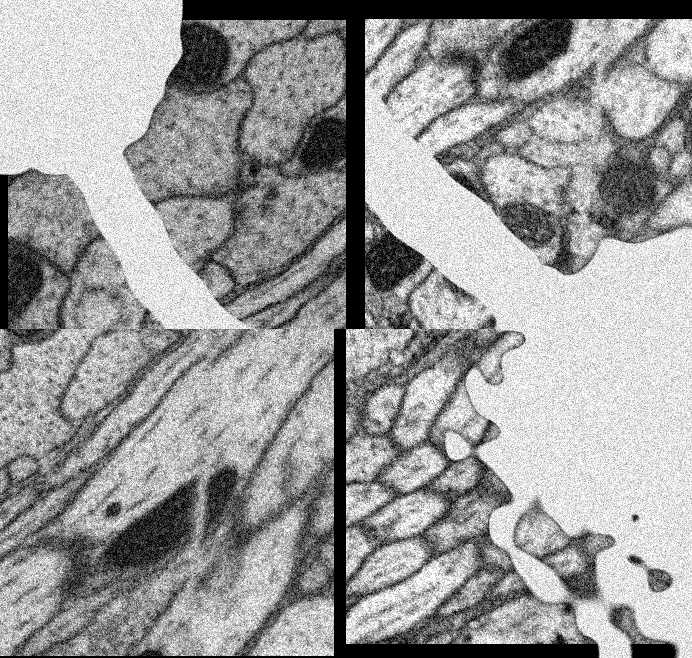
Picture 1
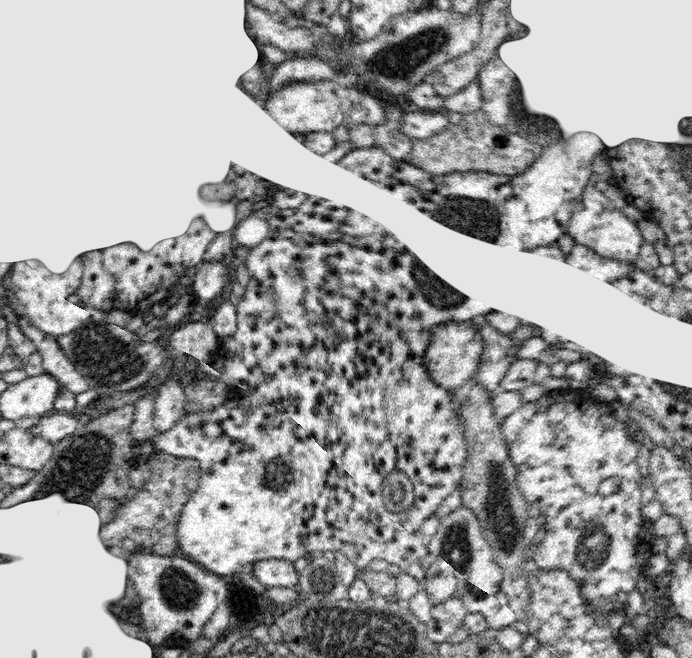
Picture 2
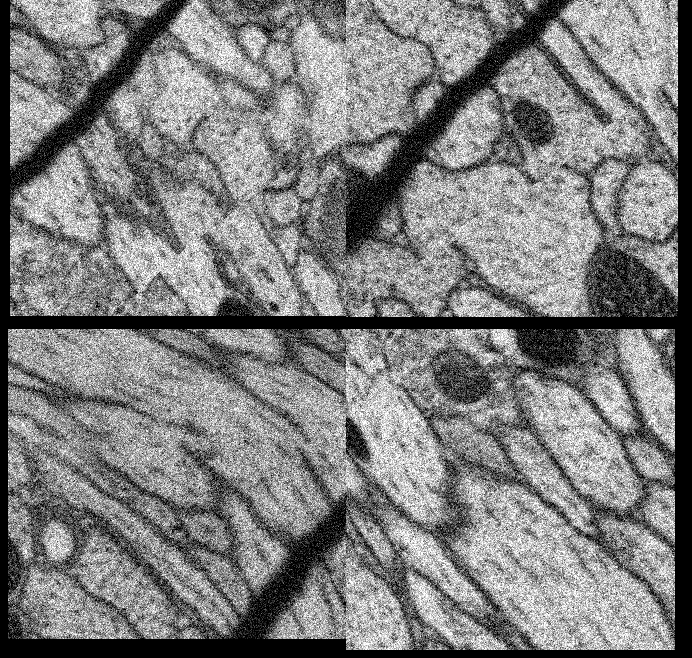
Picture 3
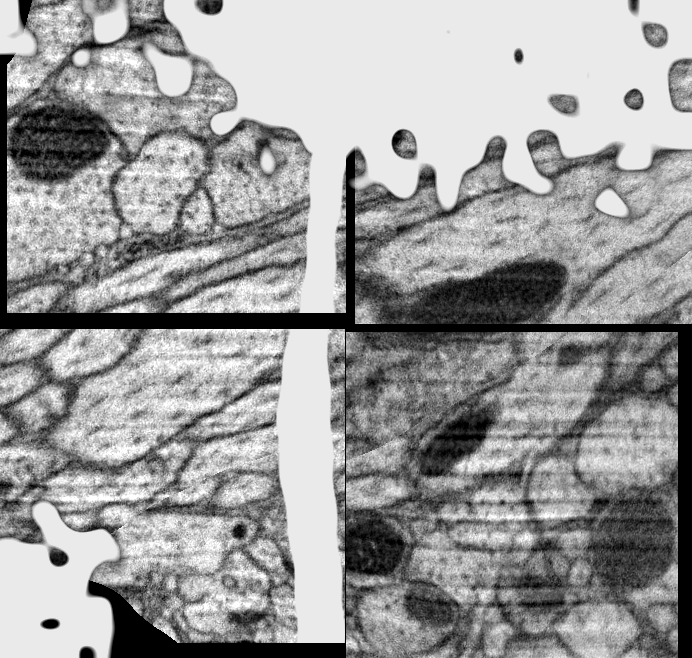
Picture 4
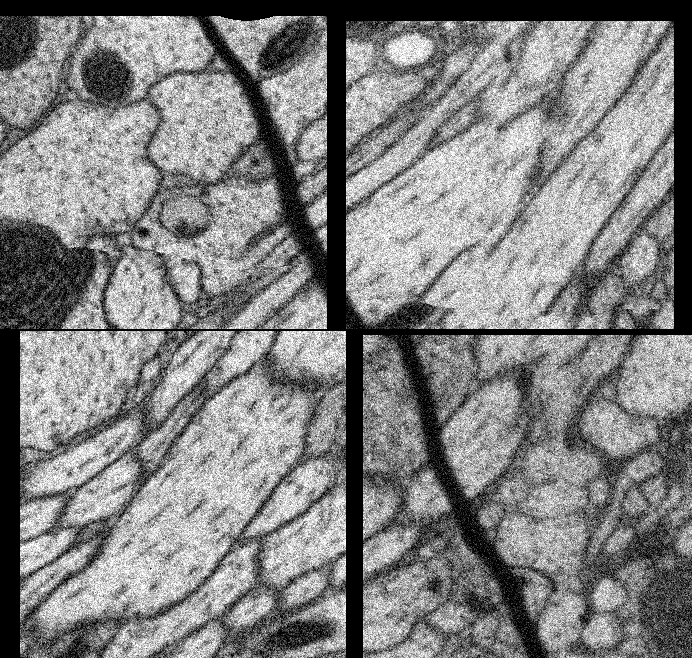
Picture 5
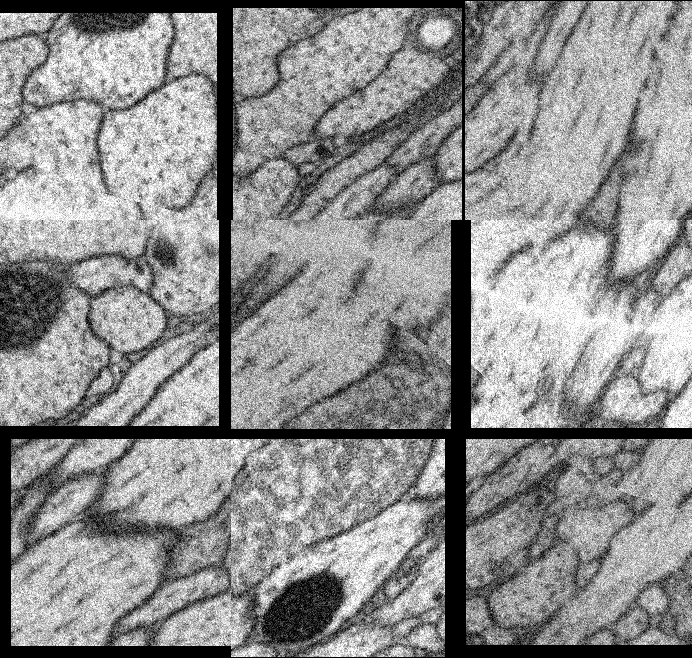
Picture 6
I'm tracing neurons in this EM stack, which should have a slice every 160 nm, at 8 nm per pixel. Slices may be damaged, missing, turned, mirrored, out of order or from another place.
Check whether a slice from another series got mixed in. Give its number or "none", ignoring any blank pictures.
2

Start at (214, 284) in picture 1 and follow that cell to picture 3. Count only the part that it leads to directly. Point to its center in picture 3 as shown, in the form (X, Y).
(606, 180)

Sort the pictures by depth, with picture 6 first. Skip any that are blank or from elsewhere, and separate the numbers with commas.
6, 3, 5, 4, 1

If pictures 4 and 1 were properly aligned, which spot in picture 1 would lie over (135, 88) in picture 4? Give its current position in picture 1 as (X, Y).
(54, 211)

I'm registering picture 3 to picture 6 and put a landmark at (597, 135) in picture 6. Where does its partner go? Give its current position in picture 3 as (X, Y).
(195, 373)

